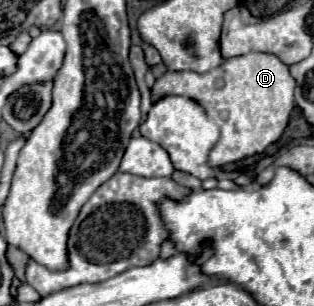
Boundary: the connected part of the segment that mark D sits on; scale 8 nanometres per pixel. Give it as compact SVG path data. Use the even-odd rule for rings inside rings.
M249 52L223 60L219 68L213 68L205 74L197 72L165 72L157 78L151 88L151 98L157 100L165 94L185 94L197 100L209 116L213 116L221 128L221 138L209 154L209 166L219 168L229 162L243 160L253 154L261 154L269 144L281 138L287 128L291 110L295 108L293 100L295 80L289 74L289 66L283 64L277 56L265 52ZM223 80L219 88L217 82Z

